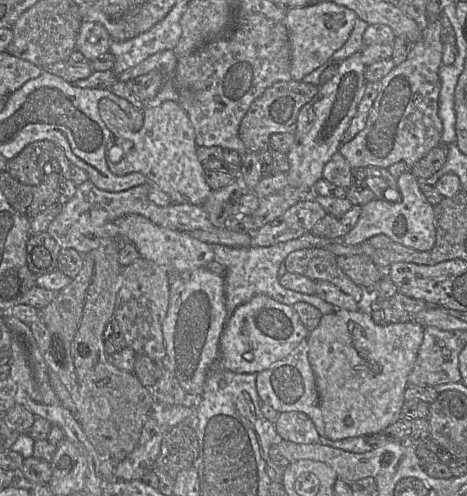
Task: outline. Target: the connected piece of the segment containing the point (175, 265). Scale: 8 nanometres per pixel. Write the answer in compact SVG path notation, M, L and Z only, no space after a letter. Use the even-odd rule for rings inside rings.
M129 214L115 221L122 241L133 243L141 258L164 268L170 284L169 308L162 331L166 345L166 357L162 361L166 369L177 378L181 388L187 394L201 396L209 370L216 364L219 355L220 337L227 321L225 306L224 277L211 272L207 265L214 260L211 246L188 232L160 227L138 214Z

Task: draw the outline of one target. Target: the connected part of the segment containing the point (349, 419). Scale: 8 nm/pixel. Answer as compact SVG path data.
M364 307L357 311L335 309L333 313L322 316L307 339L308 360L315 378L327 439L342 440L375 434L402 417L408 376L415 364L423 337L424 328L421 325L413 321L378 325Z

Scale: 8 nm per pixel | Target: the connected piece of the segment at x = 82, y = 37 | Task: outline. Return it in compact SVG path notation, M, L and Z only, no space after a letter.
M83 21L76 40L76 50L80 51L87 61L92 61L109 52L113 41L102 24Z

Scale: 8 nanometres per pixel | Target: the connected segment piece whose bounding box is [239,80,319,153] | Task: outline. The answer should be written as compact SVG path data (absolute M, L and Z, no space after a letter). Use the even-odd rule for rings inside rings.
M294 80L280 81L268 87L251 104L240 124L239 137L247 151L259 153L267 150L270 144L270 137L273 134L295 134L301 109L315 97L318 91L319 86Z

